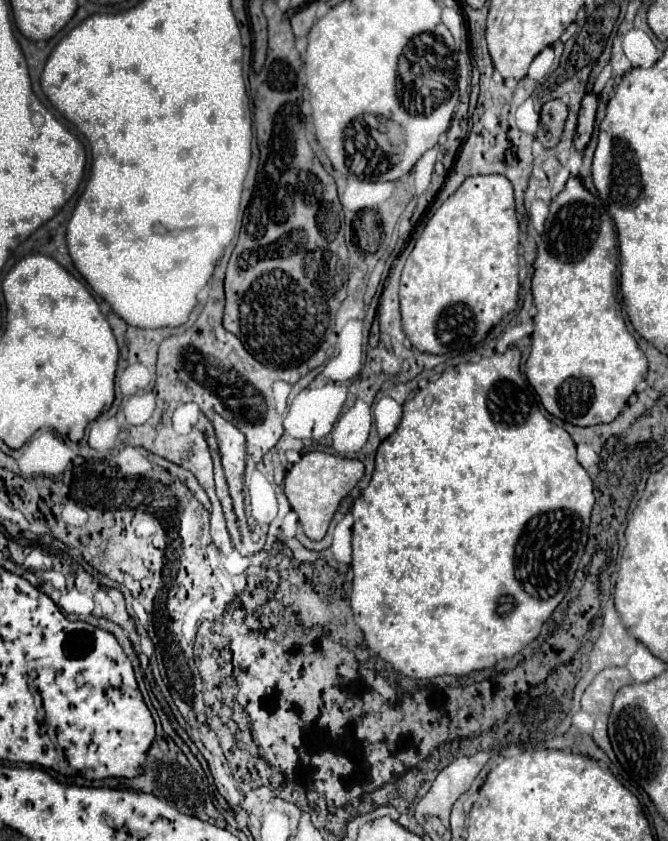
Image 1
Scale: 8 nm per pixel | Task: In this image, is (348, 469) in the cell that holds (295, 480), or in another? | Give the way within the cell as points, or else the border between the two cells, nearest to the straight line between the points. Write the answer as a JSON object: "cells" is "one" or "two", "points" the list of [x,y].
{"cells":"one","points":[[318,484],[348,479]]}

